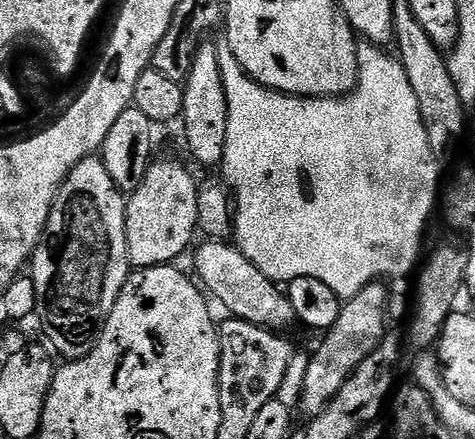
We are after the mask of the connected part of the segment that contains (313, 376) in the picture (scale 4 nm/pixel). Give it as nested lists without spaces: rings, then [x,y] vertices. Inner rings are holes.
[[[377,281],[366,285],[352,299],[347,300],[341,306],[338,313],[338,321],[326,332],[323,332],[320,344],[316,352],[312,351],[306,365],[306,379],[303,382],[300,404],[298,406],[304,417],[320,415],[328,407],[328,402],[342,389],[366,361],[373,349],[384,339],[386,334],[386,312],[388,309],[389,288],[383,287],[383,282]]]

